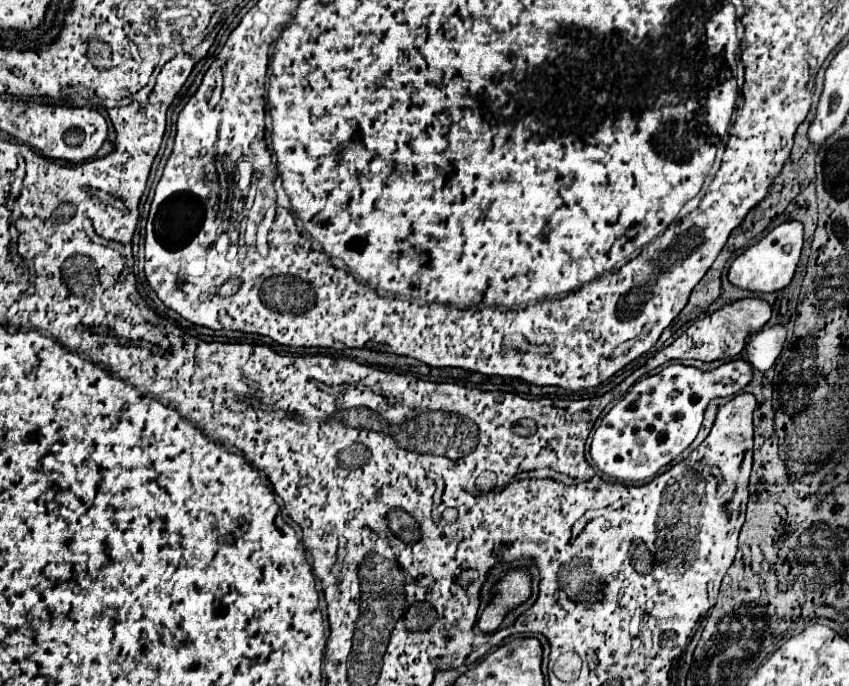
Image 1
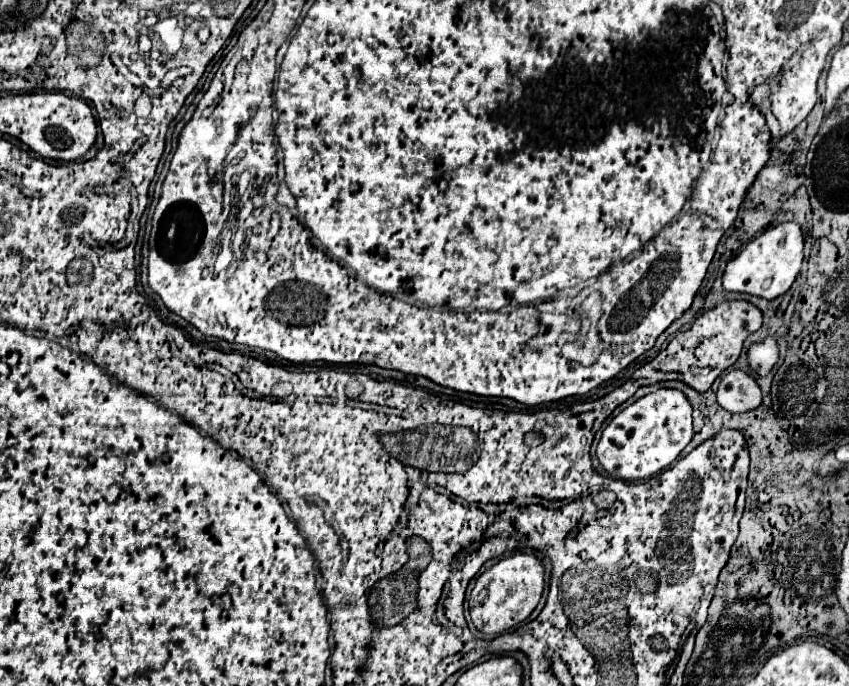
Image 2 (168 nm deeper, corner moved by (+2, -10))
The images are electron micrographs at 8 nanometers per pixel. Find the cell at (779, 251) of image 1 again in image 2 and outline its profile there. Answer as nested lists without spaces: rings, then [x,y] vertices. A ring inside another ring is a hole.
[[[781,223],[757,239],[753,239],[735,259],[731,259],[723,273],[723,287],[727,291],[751,293],[763,299],[775,299],[783,295],[801,271],[803,261],[803,233],[797,223]]]

